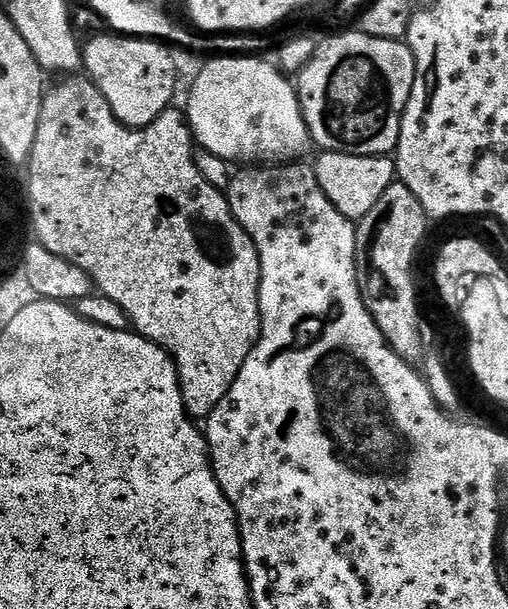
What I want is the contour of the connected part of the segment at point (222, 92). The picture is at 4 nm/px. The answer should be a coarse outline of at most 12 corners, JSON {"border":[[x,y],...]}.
{"border":[[266,60],[203,63],[184,115],[231,162],[311,147],[295,85]]}

